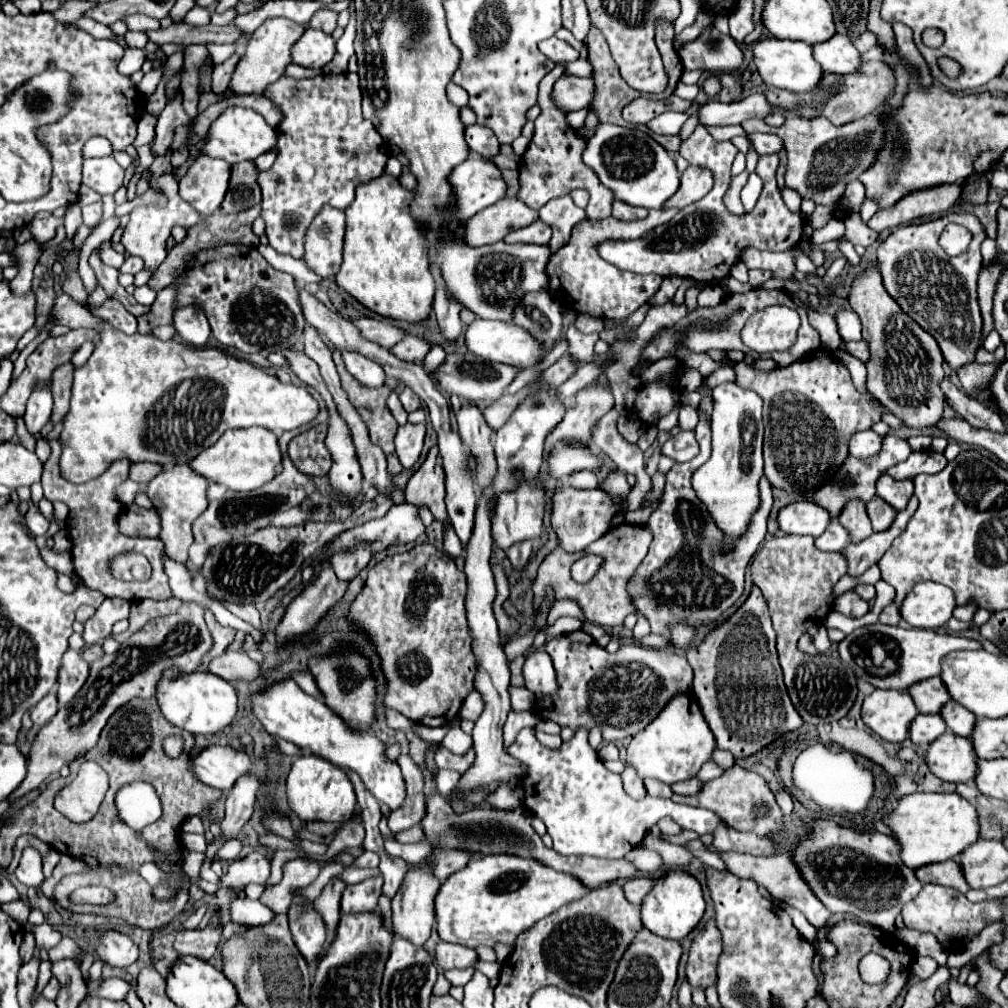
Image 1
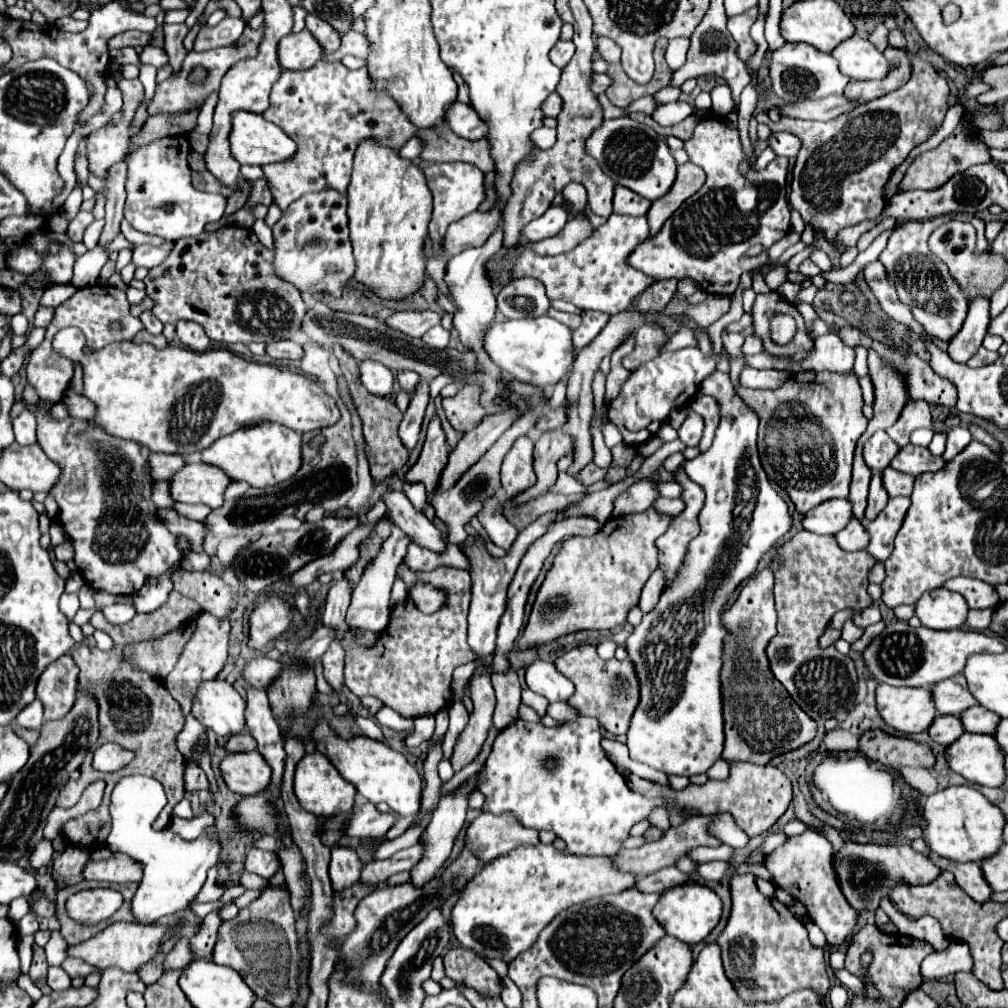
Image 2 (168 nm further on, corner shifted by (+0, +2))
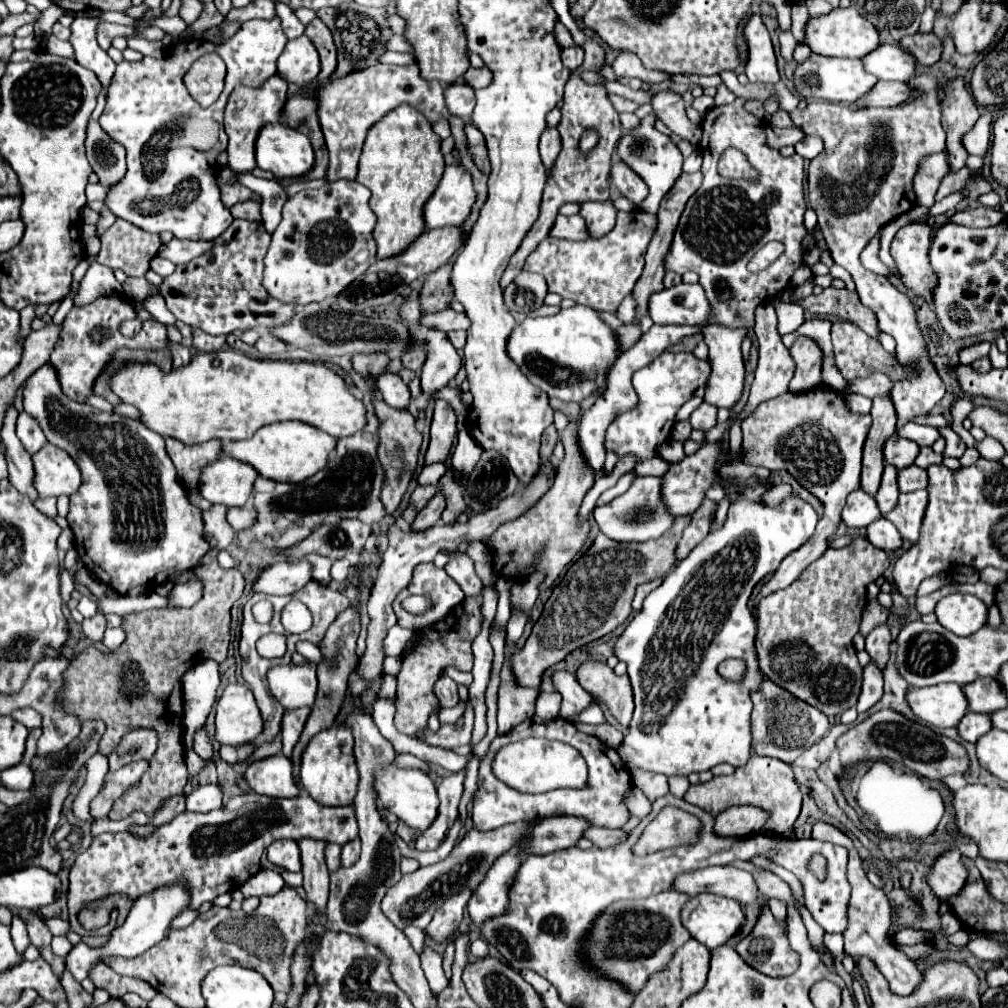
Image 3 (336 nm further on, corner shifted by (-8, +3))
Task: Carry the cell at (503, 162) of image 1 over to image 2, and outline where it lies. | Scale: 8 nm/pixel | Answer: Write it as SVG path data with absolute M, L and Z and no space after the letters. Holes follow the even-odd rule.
M447 125L439 133L419 129L415 136L423 141L421 163L441 163L441 161L465 161L479 167L483 173L495 171L495 161L491 157L491 145L487 141L463 141Z

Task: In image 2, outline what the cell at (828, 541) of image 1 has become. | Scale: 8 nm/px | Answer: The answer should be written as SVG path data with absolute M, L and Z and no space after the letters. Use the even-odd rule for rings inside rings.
M851 519L847 523L847 527L841 529L835 535L835 539L837 539L839 547L845 549L845 551L861 551L867 545L867 531L865 531L865 527L863 527L861 521Z

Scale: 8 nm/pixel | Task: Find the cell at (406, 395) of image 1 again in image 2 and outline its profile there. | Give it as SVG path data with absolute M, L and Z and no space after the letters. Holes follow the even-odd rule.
M399 371L397 381L399 381L399 385L401 385L403 391L407 391L409 395L413 395L415 387L419 385L419 375L413 373L413 371Z

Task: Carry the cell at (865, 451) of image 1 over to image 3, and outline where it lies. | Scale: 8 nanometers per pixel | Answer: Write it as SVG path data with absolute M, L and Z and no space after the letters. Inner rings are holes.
M895 434L895 436L891 436L891 440L887 440L883 454L885 454L885 462L889 462L901 470L915 462L915 456L919 454L919 446L913 440L907 440L907 438L901 438Z

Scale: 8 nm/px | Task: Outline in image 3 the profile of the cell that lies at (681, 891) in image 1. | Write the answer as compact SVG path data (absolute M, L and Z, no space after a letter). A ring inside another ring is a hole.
M695 896L681 912L683 926L695 940L709 950L727 944L745 924L745 914L739 902L723 896Z

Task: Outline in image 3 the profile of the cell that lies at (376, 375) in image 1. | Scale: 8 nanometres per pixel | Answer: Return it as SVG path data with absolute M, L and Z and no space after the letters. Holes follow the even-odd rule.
M391 372L381 374L379 382L377 382L377 388L379 388L383 400L389 406L399 408L399 410L407 410L409 408L409 404L411 404L409 388L403 384L403 380L397 374L391 374Z

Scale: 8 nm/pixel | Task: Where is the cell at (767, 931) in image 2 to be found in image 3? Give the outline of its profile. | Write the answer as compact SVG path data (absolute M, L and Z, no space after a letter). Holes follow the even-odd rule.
M763 908L753 932L735 950L747 964L767 976L789 976L799 968L799 954L789 946L785 928L769 908Z

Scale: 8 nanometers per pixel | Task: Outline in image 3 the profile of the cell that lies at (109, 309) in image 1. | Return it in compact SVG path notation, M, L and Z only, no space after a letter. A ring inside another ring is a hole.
M99 296L95 302L91 302L87 306L79 306L79 308L73 306L73 310L67 314L67 318L63 322L59 344L55 346L55 352L49 358L49 362L59 372L59 382L61 382L63 392L71 400L85 402L93 394L93 384L95 384L97 376L111 362L117 348L167 350L169 352L167 330L163 324L159 324L155 320L143 322L139 334L135 334L133 338L125 338L119 332L119 326L121 326L121 322L133 320L133 318L135 318L133 306L117 296Z

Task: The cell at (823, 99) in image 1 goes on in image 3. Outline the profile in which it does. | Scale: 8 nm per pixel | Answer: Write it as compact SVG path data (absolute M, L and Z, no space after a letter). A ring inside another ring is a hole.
M915 32L911 36L903 36L899 40L899 44L909 50L915 60L923 66L931 66L935 64L939 58L941 58L941 52L943 52L943 40L939 36L935 36L933 32Z

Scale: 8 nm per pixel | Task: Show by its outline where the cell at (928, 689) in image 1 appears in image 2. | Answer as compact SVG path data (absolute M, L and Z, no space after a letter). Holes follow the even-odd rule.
M955 675L951 679L939 681L935 687L931 687L933 703L939 715L959 715L963 709L977 705L977 701L971 699L971 693L967 689L965 677Z

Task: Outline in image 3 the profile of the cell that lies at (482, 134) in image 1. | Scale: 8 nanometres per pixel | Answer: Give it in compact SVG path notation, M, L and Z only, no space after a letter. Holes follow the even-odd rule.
M457 82L457 84L449 84L445 88L445 104L449 108L451 114L463 118L465 122L471 120L471 112L475 108L475 96L473 96L473 88L465 82Z

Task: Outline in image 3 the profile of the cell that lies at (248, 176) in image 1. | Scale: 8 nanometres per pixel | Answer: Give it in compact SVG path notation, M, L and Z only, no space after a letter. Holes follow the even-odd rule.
M245 200L241 204L235 204L231 208L231 216L233 218L241 218L241 220L253 220L253 222L259 222L261 220L261 202L257 200Z

